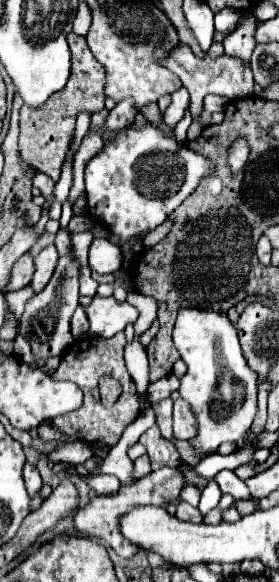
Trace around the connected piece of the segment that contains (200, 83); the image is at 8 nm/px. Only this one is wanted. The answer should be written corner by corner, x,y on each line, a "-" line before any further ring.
179,44
179,48
175,48
175,52
171,52
171,56
159,60
159,64
163,64
167,70
171,70
181,80
183,88
187,88
187,92
191,96
189,112
192,116
192,125
187,130
187,139
189,141
195,140
201,135
203,127
198,121
199,114
201,114
201,100
209,92
215,92
219,96
227,96
229,100
241,100
241,98
253,96
253,74
251,74
251,68
245,66
237,58
221,56
217,60
211,60
209,56
205,56
201,60
201,58
193,56
193,52
191,52
191,48
187,44

